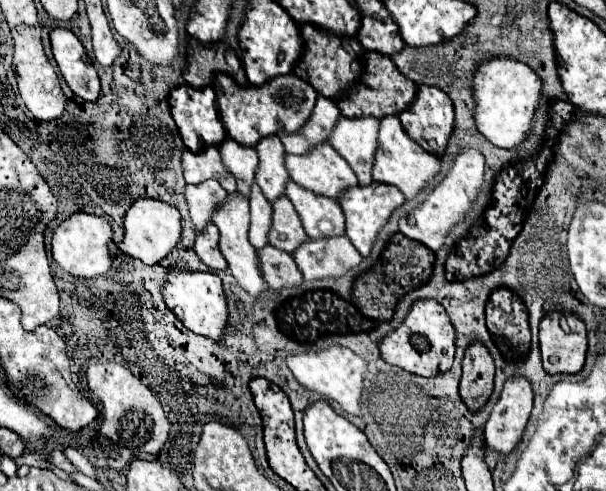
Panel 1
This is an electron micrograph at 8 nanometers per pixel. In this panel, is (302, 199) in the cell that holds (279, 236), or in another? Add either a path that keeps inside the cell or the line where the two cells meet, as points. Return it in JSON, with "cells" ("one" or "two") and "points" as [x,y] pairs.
{"cells":"two","points":[[285,195],[293,203],[303,223],[305,232],[307,232],[310,239]]}

